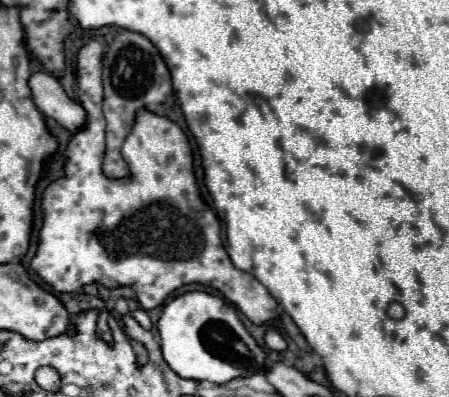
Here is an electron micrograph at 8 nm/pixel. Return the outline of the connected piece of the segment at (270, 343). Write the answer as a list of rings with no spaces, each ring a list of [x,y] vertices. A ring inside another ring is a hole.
[[[268,329],[268,333],[266,333],[264,341],[266,341],[266,347],[268,347],[268,349],[272,349],[272,351],[282,353],[282,351],[286,349],[286,341],[284,341],[284,337],[282,337],[276,329]]]

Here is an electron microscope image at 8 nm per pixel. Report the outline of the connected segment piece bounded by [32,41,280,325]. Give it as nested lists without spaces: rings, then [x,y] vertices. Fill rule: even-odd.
[[[90,41],[78,53],[78,93],[80,103],[88,113],[88,123],[68,143],[66,149],[66,177],[52,183],[44,191],[42,209],[44,223],[40,229],[40,245],[32,267],[38,275],[60,293],[74,293],[88,283],[102,283],[104,287],[128,285],[136,291],[140,305],[148,311],[164,303],[164,299],[184,283],[202,283],[218,289],[230,303],[234,303],[254,325],[264,325],[280,319],[278,303],[268,289],[250,273],[232,265],[224,245],[222,229],[216,213],[204,203],[194,175],[194,155],[186,133],[166,117],[150,111],[138,111],[136,123],[122,145],[122,157],[130,165],[132,177],[126,181],[108,179],[102,173],[102,149],[106,149],[106,121],[102,115],[102,53],[98,41]]]

